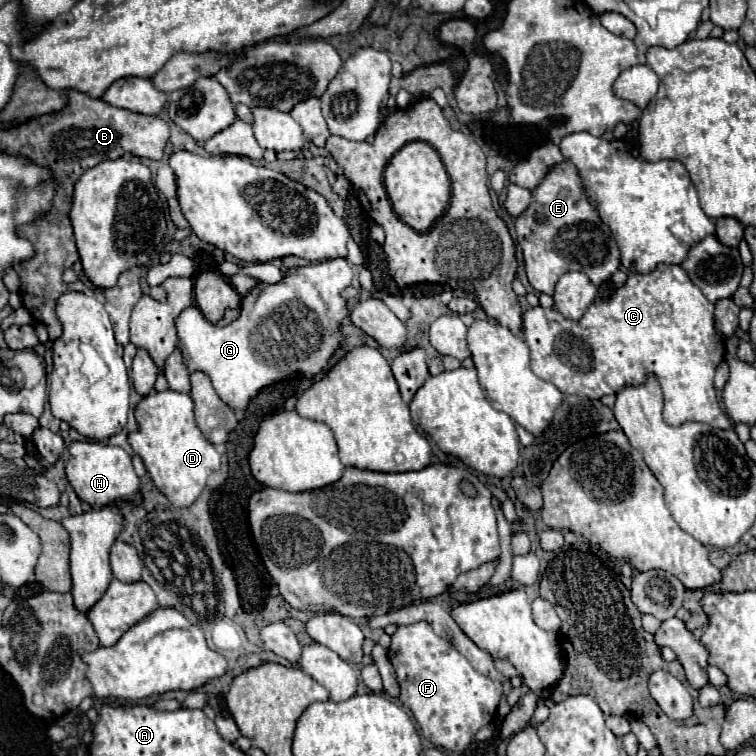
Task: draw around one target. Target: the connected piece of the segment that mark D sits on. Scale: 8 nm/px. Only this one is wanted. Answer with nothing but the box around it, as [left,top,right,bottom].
[128,390,222,504]

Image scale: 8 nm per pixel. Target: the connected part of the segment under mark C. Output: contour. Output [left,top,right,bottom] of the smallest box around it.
[522,264,732,430]

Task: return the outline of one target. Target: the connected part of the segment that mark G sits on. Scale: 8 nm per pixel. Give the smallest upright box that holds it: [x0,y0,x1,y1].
[176,258,352,412]

